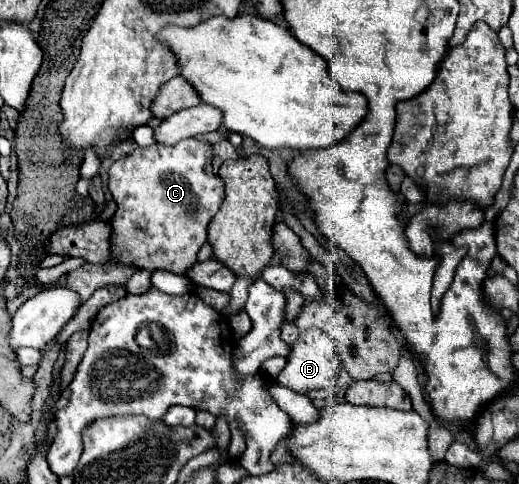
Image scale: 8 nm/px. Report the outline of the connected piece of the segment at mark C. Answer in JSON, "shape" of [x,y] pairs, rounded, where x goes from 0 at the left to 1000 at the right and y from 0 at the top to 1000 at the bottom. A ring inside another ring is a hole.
{"shape":[[[356,285],[356,289],[349,289],[345,298],[337,298],[329,306],[303,302],[303,298],[295,298],[287,306],[264,306],[260,314],[252,314],[249,322],[237,322],[233,331],[225,331],[214,343],[214,351],[210,351],[210,397],[218,401],[218,413],[225,421],[225,434],[222,434],[218,450],[214,450],[214,467],[218,467],[218,525],[225,525],[225,545],[283,558],[283,562],[322,558],[322,562],[353,566],[356,558],[364,558],[360,550],[380,541],[380,521],[399,500],[399,463],[418,442],[418,434],[426,430],[426,417],[430,417],[430,372],[422,364],[395,360],[395,335],[407,322],[407,314],[410,314],[410,302],[403,293],[387,293],[387,289],[376,289],[376,285]]]}

